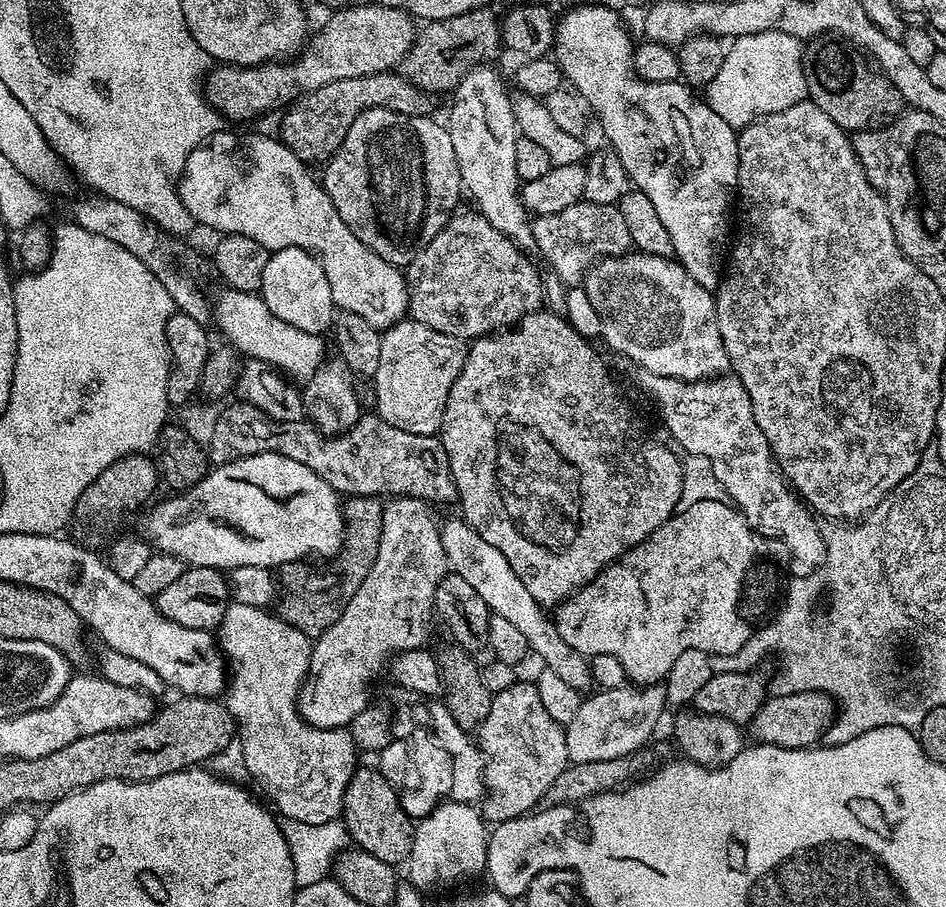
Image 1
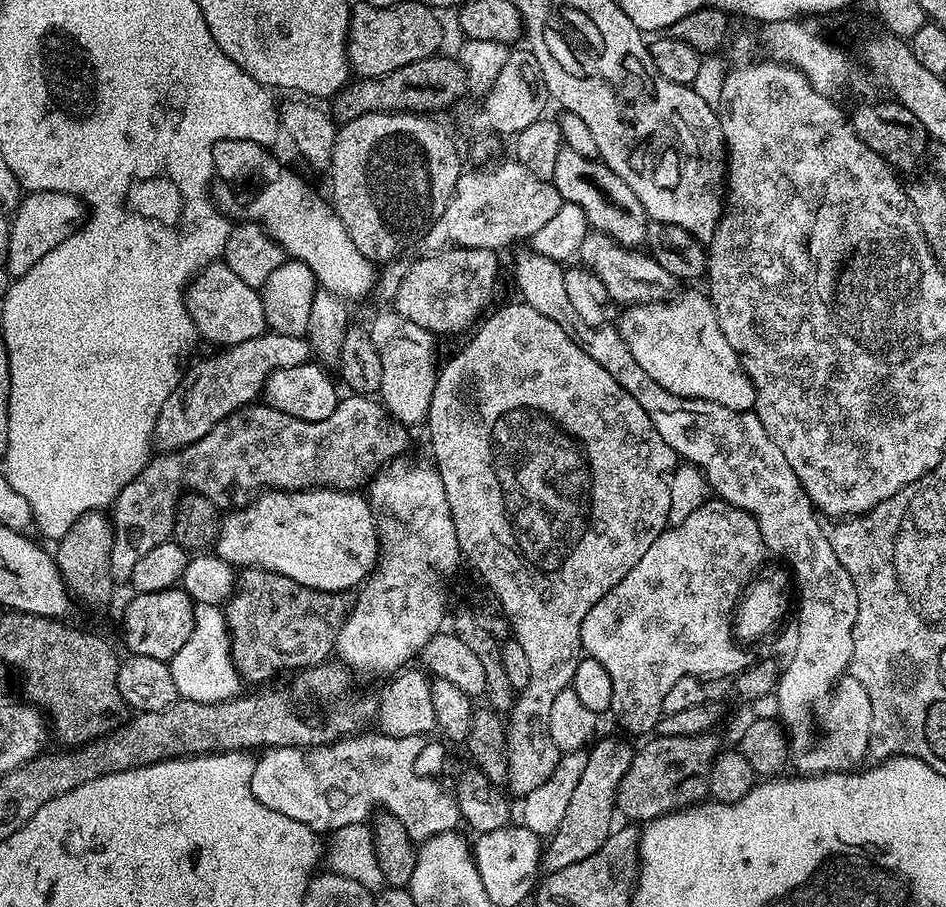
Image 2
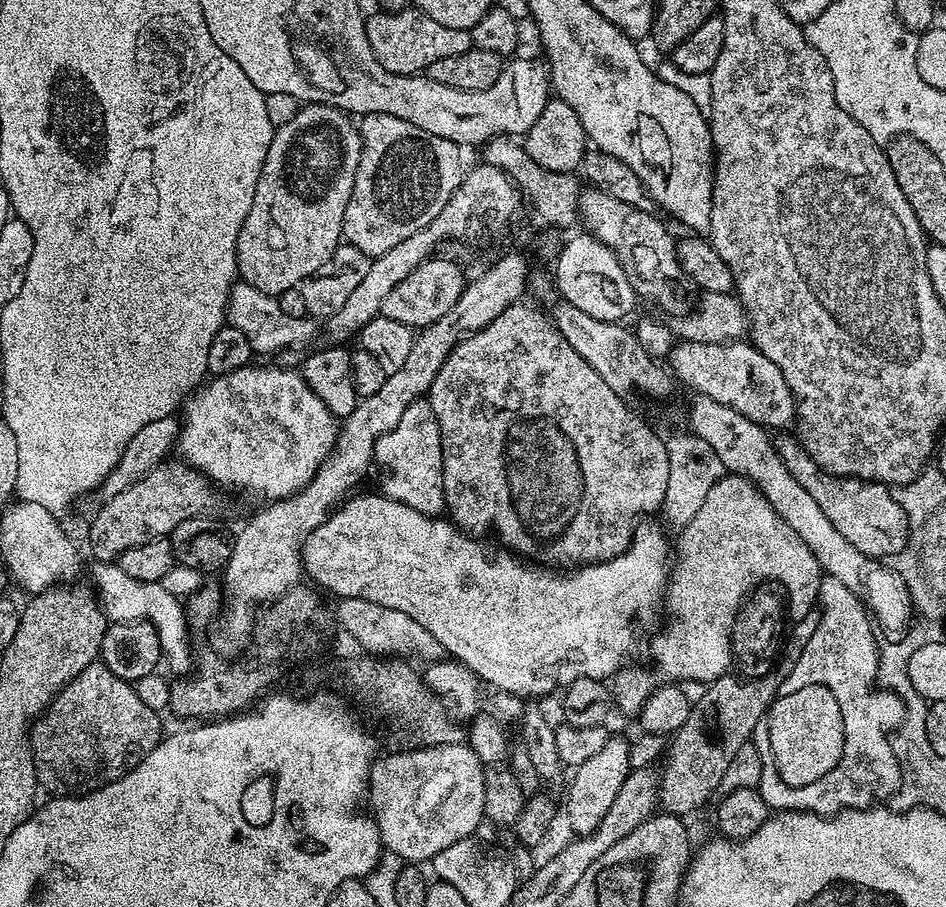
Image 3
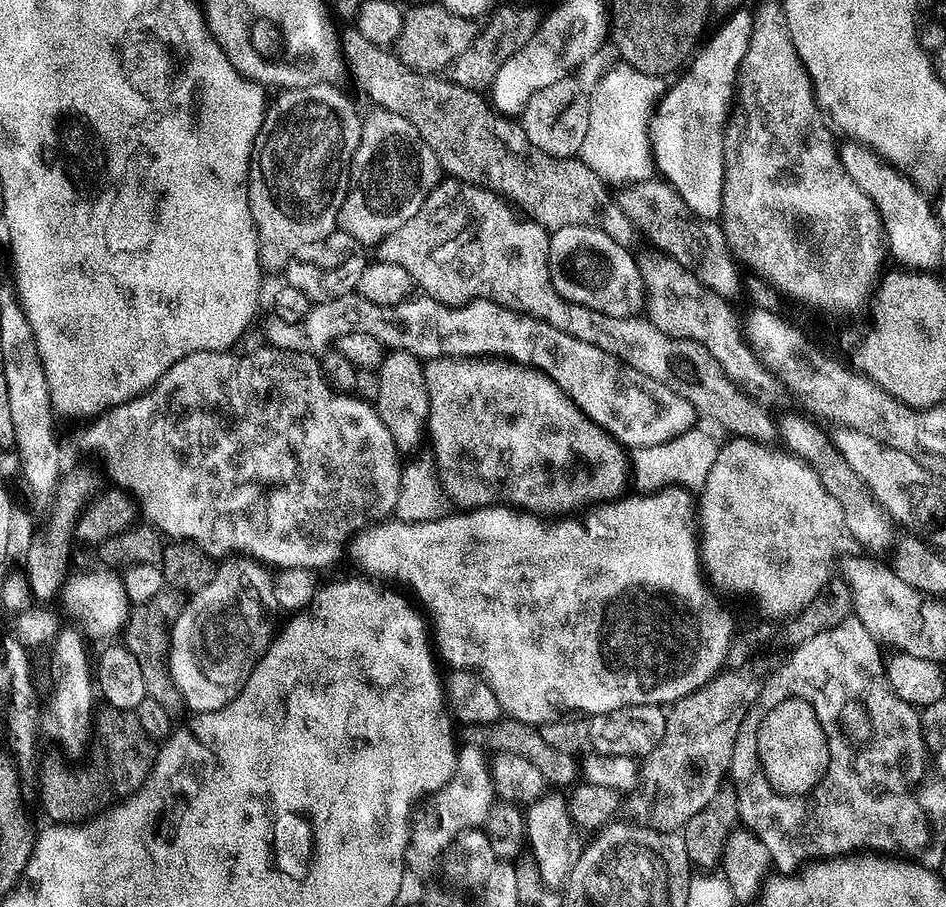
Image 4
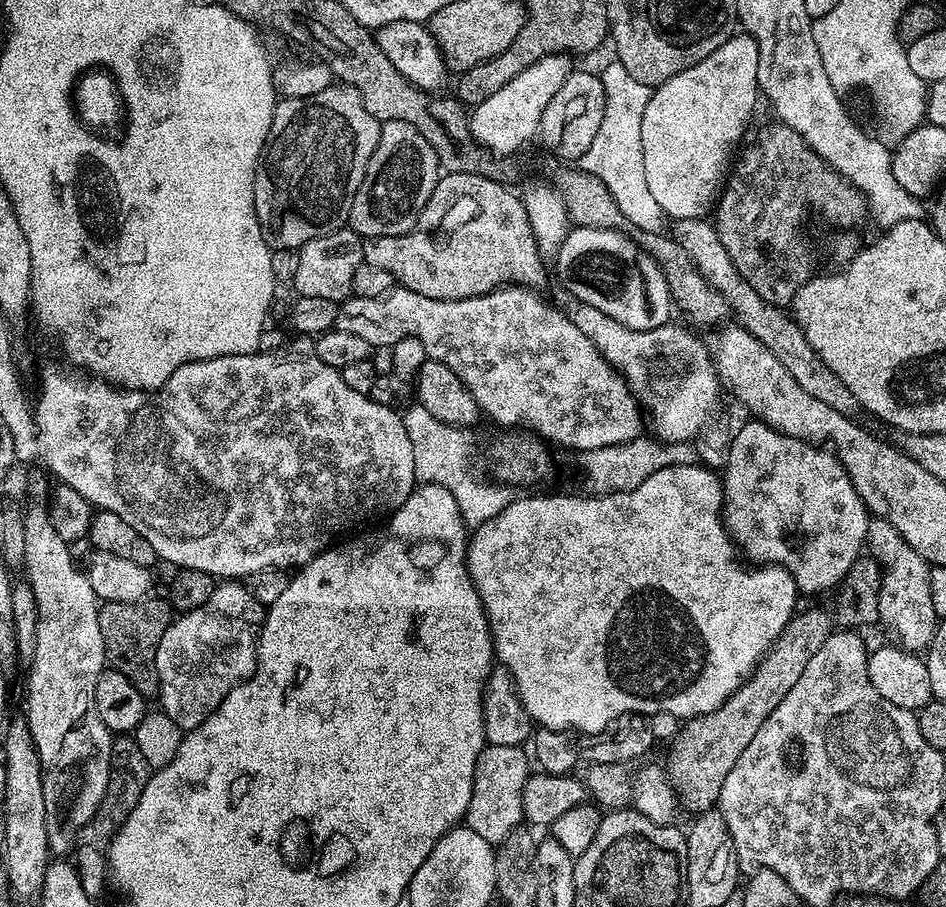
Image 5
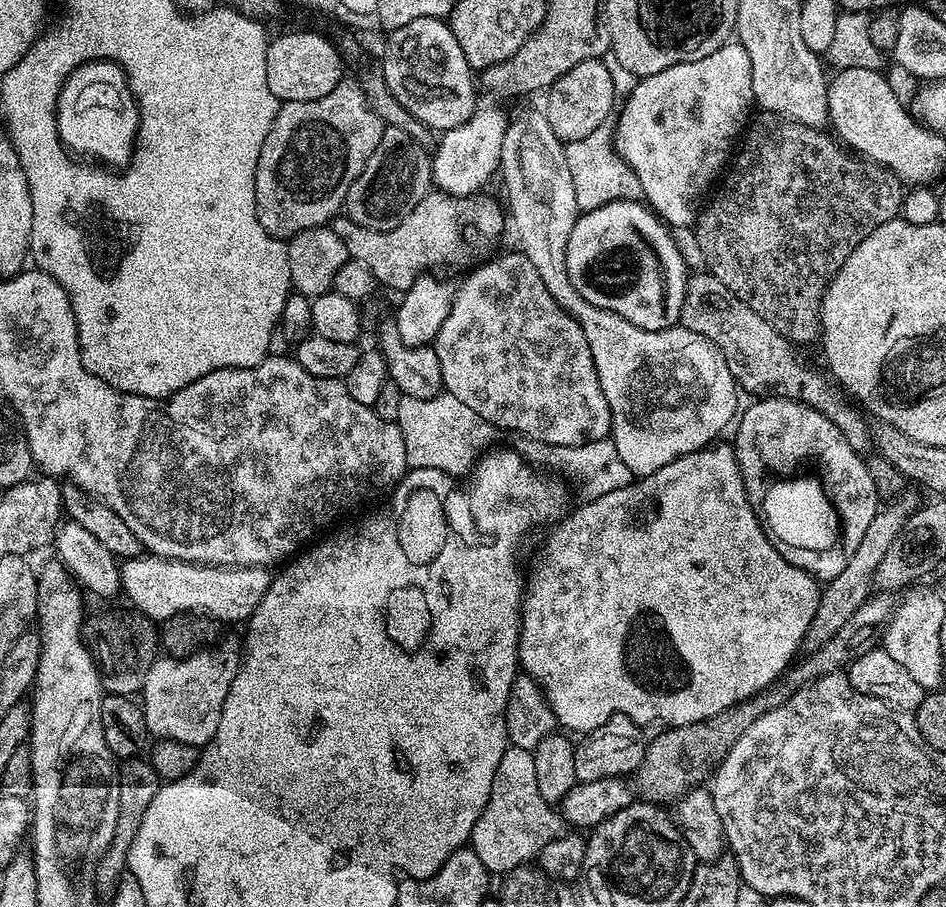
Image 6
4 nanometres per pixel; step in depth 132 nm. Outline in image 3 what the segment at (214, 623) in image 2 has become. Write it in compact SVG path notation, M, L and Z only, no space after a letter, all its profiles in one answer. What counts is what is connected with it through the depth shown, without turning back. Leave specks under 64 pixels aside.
M100 562L95 565L92 576L96 579L94 592L98 597L105 616L112 622L131 622L146 620L156 628L160 636L160 651L166 664L176 674L188 674L193 671L192 645L188 638L188 620L184 617L184 604L181 597L169 594L166 586L159 582L138 582L130 574L122 574L119 563Z

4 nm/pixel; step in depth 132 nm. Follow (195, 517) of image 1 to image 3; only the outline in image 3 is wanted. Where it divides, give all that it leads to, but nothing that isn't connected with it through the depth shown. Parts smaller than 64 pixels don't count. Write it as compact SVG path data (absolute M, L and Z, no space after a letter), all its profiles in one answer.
M377 494L377 496L355 496L356 495L353 495L351 498L345 499L343 503L341 503L339 507L337 507L335 511L331 513L331 515L325 518L325 521L322 522L321 525L318 526L317 529L314 529L314 531L306 538L303 544L303 571L306 573L307 579L310 578L314 583L321 584L321 586L325 588L325 590L323 589L325 593L333 592L335 595L334 597L336 598L348 596L350 598L369 599L370 602L381 603L382 606L388 606L393 610L400 610L403 614L408 614L410 618L415 620L415 622L418 622L419 625L424 626L426 630L430 632L430 634L434 634L438 642L441 643L441 646L444 647L445 653L448 653L451 656L451 659L455 660L456 663L465 664L471 672L480 677L481 681L483 681L485 685L493 684L494 687L501 688L502 691L509 692L509 694L512 696L548 696L551 694L551 692L557 691L556 693L559 693L561 690L567 688L568 684L577 680L579 676L585 676L586 678L594 678L595 680L603 681L607 681L609 678L615 676L621 668L625 667L625 665L631 661L628 659L631 658L632 651L634 651L636 648L636 623L638 623L643 616L650 615L656 607L661 607L664 599L664 589L668 587L668 577L670 575L670 536L668 540L667 534L664 533L654 521L652 521L655 520L652 518L648 518L643 522L637 523L635 530L632 531L632 544L625 550L625 552L618 554L615 558L613 558L613 560L606 560L594 564L585 564L577 567L575 570L557 570L552 566L541 566L535 562L529 562L523 558L517 558L515 555L513 555L513 553L507 550L492 552L489 554L489 556L487 556L487 554L484 553L483 546L476 541L479 539L477 539L475 535L465 532L464 529L456 527L456 525L452 523L451 519L427 516L418 510L414 510L410 506L406 506L402 502L391 500L389 496L385 496L383 494Z

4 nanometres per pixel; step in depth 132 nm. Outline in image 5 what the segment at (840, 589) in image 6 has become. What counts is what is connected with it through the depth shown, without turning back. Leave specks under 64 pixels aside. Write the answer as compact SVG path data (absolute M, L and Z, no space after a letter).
M820 608L797 611L792 621L784 627L784 633L774 641L771 650L756 665L755 672L734 690L734 694L730 694L730 698L726 698L718 710L691 717L685 723L688 725L673 738L672 749L668 752L666 779L675 788L679 803L683 807L685 804L692 814L717 807L722 782L726 782L726 774L734 770L734 762L742 758L742 750L750 746L754 734L762 730L762 722L766 722L778 702L782 702L782 698L794 690L810 658L814 658L814 654L818 654L818 650L822 650L826 640L832 636L834 620L829 613L828 616Z

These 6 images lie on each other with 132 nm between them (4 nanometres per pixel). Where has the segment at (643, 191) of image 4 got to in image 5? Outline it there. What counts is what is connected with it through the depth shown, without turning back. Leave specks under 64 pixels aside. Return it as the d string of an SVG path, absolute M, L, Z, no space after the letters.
M707 219L677 220L671 225L670 232L682 246L682 250L690 254L692 267L702 273L706 282L710 282L710 286L714 286L714 290L718 290L722 298L726 298L729 309L735 315L736 312L740 315L738 320L742 327L754 334L754 338L758 338L758 342L762 342L762 346L766 346L766 350L770 350L770 354L774 354L774 358L778 358L778 362L782 362L782 366L790 370L794 382L798 382L798 386L802 386L806 394L814 394L818 402L826 402L826 406L834 406L834 410L847 416L852 416L857 411L856 399L854 394L850 394L850 390L846 390L846 382L842 382L842 378L838 378L838 374L834 374L834 370L830 370L830 366L822 362L795 319L783 307L767 304L746 282L746 278L738 274L734 262L730 262L730 254L726 254L726 246L722 246L715 227Z

